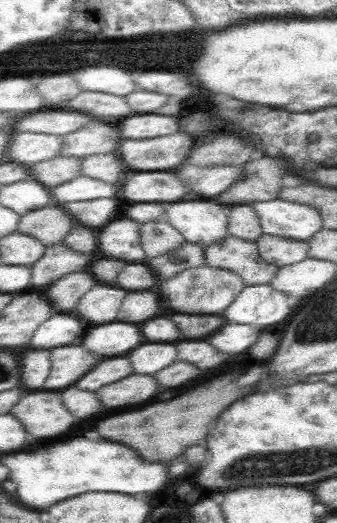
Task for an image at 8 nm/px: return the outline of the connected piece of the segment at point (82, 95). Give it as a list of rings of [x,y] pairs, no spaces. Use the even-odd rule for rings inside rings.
[[[79,92],[79,96],[73,96],[69,104],[59,106],[59,108],[69,108],[69,110],[91,114],[93,119],[98,121],[101,121],[101,118],[131,116],[131,109],[123,96],[111,96],[111,94],[101,94],[101,92]]]

